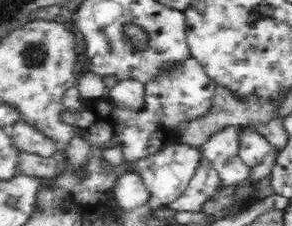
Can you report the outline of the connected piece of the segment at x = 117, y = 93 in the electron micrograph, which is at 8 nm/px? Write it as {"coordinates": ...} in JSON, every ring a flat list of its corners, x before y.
{"coordinates":[[135,80,117,82,108,91,107,99,118,109,125,109,132,113,141,113,149,107,145,86]]}

